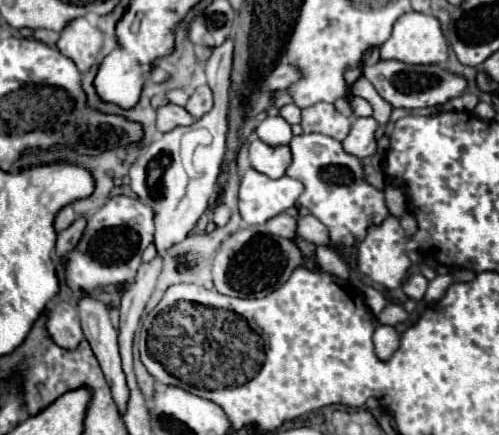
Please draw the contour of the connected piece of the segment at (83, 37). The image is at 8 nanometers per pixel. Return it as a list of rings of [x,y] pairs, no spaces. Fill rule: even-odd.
[[[85,17],[71,19],[61,31],[57,49],[65,57],[69,57],[81,73],[85,73],[89,71],[89,67],[95,63],[95,57],[103,49],[103,33]]]

